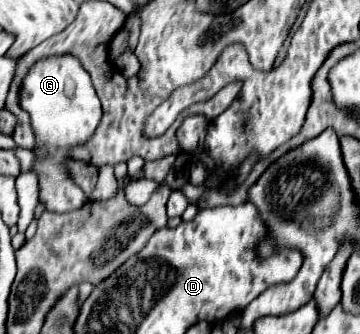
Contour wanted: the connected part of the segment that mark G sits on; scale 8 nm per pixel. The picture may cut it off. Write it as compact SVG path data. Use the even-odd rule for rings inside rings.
M59 54L59 58L41 58L29 68L23 90L19 90L19 104L29 112L31 128L35 134L35 164L33 170L39 176L39 200L51 212L71 212L87 202L83 190L69 174L67 162L71 160L71 148L89 142L95 134L103 110L99 96L91 84L91 76L71 54Z

